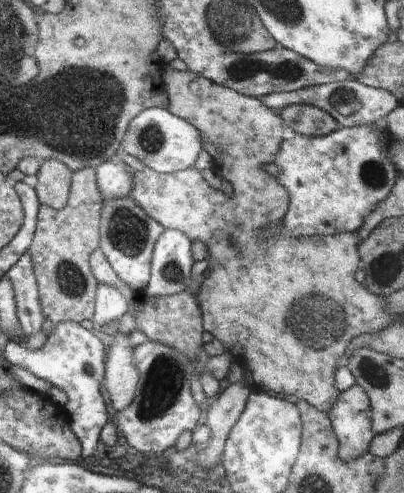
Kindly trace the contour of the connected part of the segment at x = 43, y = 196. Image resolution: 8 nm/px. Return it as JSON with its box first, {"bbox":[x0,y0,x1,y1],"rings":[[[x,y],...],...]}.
{"bbox":[36,158,73,209],"rings":[[[54,158],[44,160],[44,163],[40,165],[38,177],[36,177],[36,193],[40,193],[40,201],[44,201],[44,205],[48,205],[52,209],[64,209],[68,201],[72,178],[73,171],[65,163]]]}

